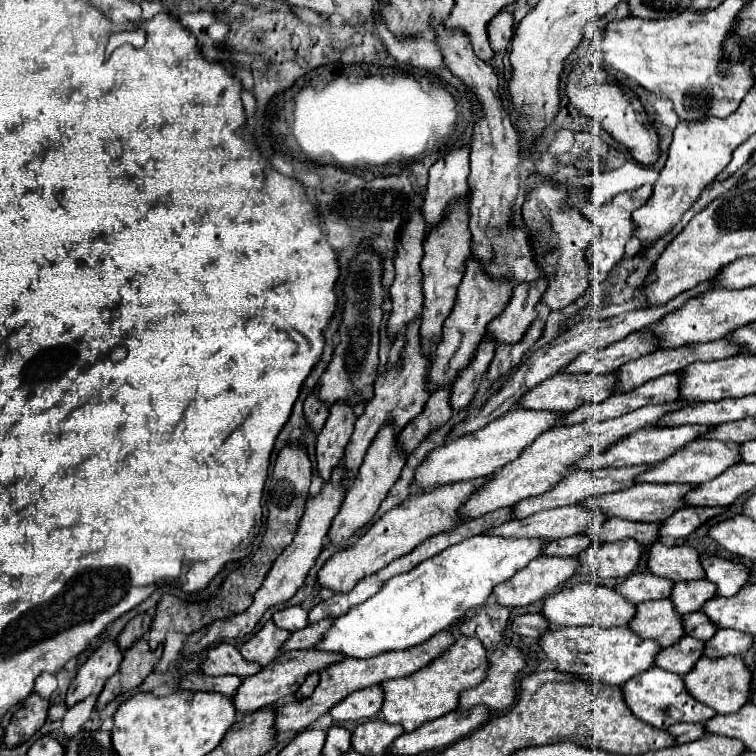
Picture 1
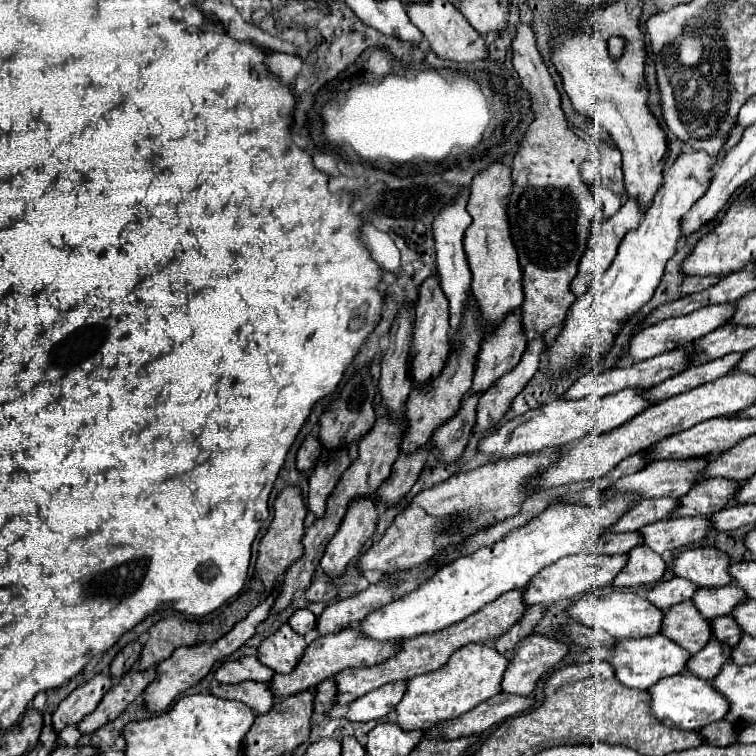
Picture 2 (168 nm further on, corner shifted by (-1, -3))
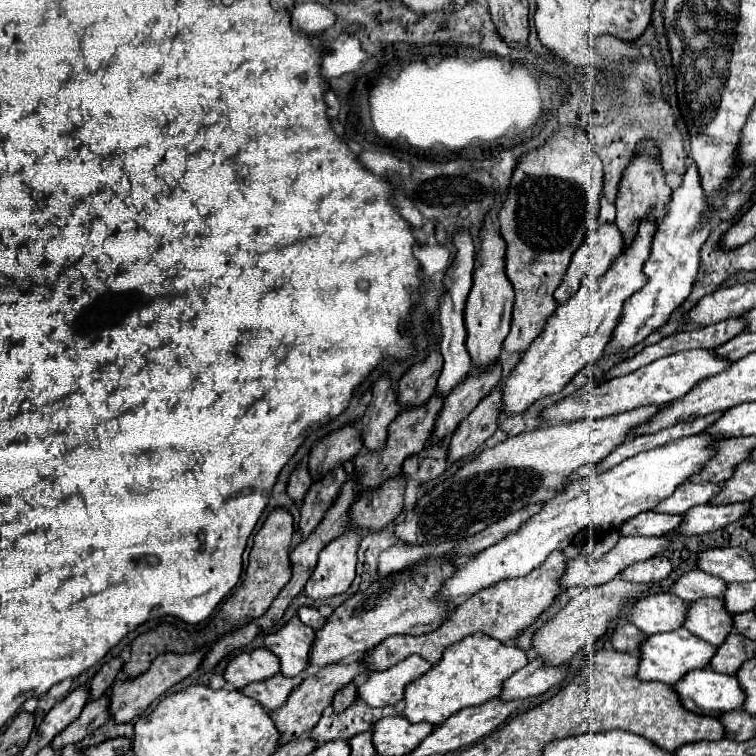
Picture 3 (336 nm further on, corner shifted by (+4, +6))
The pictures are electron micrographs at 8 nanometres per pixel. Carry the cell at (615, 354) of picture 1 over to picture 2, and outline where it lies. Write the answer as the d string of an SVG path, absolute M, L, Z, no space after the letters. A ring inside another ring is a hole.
M717 304L717 306L705 306L701 310L695 310L695 312L687 314L687 316L681 316L681 318L669 318L669 320L661 320L657 324L651 324L631 338L631 348L627 352L627 358L633 358L633 360L641 362L641 360L659 356L663 352L675 350L679 346L687 346L693 340L699 340L701 336L705 336L705 332L713 332L719 326L723 326L725 322L729 322L733 318L733 312L735 312L733 304Z

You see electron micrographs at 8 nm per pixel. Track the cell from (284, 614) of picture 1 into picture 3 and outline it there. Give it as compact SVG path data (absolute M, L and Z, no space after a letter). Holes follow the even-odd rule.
M298 607L298 619L304 623L304 625L308 625L308 627L312 627L312 629L318 629L320 625L324 625L324 621L326 621L326 617L322 617L320 613L318 613L318 609L314 609L314 607Z

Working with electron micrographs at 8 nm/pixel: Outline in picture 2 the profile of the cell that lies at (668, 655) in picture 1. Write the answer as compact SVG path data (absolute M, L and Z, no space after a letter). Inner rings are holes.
M713 638L701 652L697 652L689 660L689 670L699 678L713 680L717 672L721 672L725 662L729 662L729 650L723 642Z

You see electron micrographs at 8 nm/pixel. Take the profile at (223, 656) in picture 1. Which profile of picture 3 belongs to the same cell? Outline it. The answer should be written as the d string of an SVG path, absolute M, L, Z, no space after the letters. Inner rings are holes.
M254 649L254 651L244 651L240 655L236 655L226 671L224 671L224 679L234 687L234 689L242 689L244 685L252 683L252 681L262 681L268 679L272 675L276 675L280 671L280 663L278 657L266 649Z

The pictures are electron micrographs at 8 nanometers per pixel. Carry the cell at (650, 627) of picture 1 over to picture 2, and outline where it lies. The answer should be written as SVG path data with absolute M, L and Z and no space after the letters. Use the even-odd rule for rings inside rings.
M681 602L665 610L661 634L677 642L691 654L697 654L713 638L711 622L701 616L693 602Z

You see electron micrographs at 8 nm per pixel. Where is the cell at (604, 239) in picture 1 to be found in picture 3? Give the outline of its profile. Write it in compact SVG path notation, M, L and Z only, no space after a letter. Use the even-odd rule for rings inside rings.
M602 223L594 233L586 233L584 243L572 255L562 285L554 291L554 299L558 303L568 301L578 291L584 275L602 275L604 271L608 271L612 259L620 255L622 247L624 235L616 227L616 223Z

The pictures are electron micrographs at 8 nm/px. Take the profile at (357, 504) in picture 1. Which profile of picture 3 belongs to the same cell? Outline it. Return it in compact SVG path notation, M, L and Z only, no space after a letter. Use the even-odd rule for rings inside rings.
M346 529L342 535L332 539L318 555L318 565L304 587L304 595L312 599L328 599L344 593L354 581L356 551L362 541L362 533Z

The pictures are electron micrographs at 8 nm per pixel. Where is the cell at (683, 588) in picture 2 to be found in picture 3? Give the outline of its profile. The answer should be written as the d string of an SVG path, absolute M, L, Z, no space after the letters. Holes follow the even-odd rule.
M692 569L680 575L678 581L670 585L670 593L684 599L684 603L692 603L700 597L720 597L724 593L726 583L718 577L712 577L700 569Z

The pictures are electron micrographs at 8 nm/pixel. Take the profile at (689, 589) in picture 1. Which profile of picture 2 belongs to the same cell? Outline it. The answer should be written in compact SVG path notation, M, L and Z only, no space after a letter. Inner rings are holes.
M729 584L723 588L699 588L693 596L693 604L701 610L703 616L715 620L719 616L729 616L733 608L745 598L745 592L741 592L737 584Z

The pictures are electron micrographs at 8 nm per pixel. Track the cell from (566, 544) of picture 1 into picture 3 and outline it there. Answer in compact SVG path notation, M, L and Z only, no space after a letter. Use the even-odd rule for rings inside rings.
M640 513L636 515L632 521L628 519L628 523L624 523L618 531L620 535L640 535L640 537L660 537L660 535L668 535L676 529L676 525L680 525L682 515L660 515L660 513Z

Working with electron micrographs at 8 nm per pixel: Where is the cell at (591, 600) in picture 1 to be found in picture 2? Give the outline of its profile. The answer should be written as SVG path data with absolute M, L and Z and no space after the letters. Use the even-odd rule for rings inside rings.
M613 592L613 594L601 596L601 598L595 598L595 594L585 594L581 600L571 604L569 616L575 618L583 626L589 626L593 630L603 628L609 634L613 634L617 640L625 640L625 638L659 634L661 620L665 614L663 614L663 610L657 610L647 598L643 598L635 592Z

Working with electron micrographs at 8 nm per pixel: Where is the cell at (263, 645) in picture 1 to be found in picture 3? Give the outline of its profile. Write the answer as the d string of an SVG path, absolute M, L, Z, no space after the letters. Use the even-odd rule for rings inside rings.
M292 617L284 627L266 635L264 647L280 659L280 673L294 677L308 667L308 651L314 641L314 631Z

